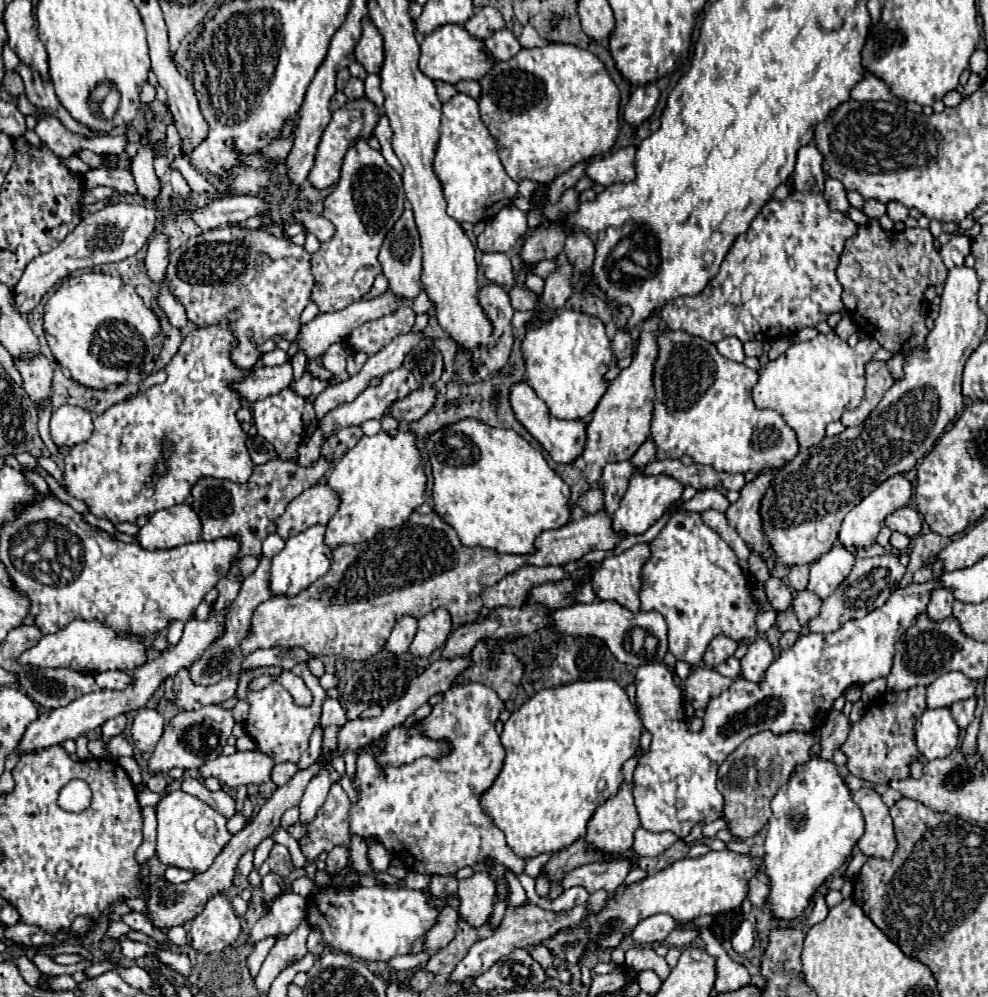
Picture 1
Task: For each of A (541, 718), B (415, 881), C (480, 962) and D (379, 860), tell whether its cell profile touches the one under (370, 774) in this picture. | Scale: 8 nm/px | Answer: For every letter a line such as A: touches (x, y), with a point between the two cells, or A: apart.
A: touches (488, 814)
B: touches (420, 872)
C: touches (512, 871)
D: touches (384, 848)

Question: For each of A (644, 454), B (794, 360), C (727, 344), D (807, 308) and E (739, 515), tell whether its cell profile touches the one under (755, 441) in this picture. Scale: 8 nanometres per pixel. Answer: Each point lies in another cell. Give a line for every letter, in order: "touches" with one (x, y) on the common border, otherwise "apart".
A: touches (656, 447)
B: touches (774, 410)
C: touches (725, 357)
D: touches (690, 334)
E: touches (768, 467)

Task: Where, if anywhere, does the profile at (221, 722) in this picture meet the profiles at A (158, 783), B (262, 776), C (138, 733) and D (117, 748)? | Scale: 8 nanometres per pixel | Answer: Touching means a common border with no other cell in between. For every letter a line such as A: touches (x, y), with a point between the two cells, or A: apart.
A: touches (159, 772)
B: touches (209, 760)
C: touches (159, 738)
D: apart

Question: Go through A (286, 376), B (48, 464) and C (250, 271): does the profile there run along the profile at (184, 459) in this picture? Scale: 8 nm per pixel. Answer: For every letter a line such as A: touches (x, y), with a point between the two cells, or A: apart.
A: touches (237, 390)
B: touches (64, 480)
C: touches (231, 344)

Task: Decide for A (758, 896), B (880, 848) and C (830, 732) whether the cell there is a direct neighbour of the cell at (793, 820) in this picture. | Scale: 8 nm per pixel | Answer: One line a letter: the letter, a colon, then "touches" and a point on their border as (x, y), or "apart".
A: touches (769, 885)
B: touches (862, 816)
C: touches (824, 758)

